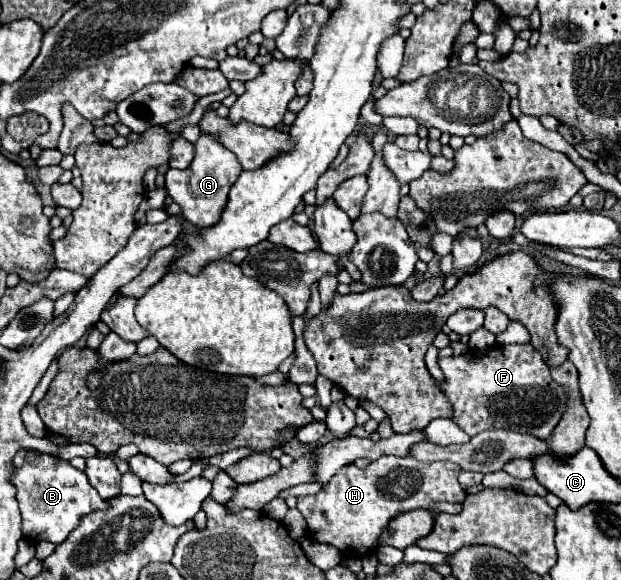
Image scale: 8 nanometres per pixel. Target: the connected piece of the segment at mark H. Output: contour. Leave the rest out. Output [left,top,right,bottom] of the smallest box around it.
[297,456,465,558]

